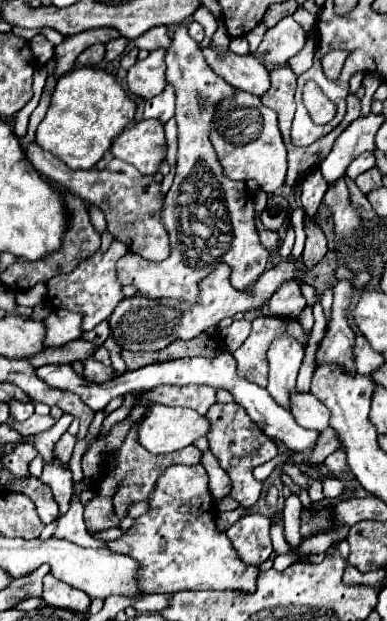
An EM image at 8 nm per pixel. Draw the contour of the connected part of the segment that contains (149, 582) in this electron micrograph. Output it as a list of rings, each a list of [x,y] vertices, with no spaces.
[[[201,463],[197,465],[171,465],[165,469],[165,473],[157,479],[151,495],[149,495],[149,511],[141,517],[137,517],[133,521],[133,527],[127,529],[119,539],[115,541],[109,541],[105,543],[105,547],[113,553],[121,553],[121,555],[127,555],[131,559],[135,559],[139,563],[139,569],[137,569],[137,587],[141,593],[177,593],[177,591],[243,591],[243,593],[253,593],[257,589],[257,577],[259,577],[259,567],[257,565],[247,565],[243,563],[239,557],[237,557],[237,551],[233,549],[233,545],[229,543],[225,531],[217,529],[217,513],[215,513],[215,503],[211,499],[211,491],[209,491],[209,477],[207,477],[207,471]]]

